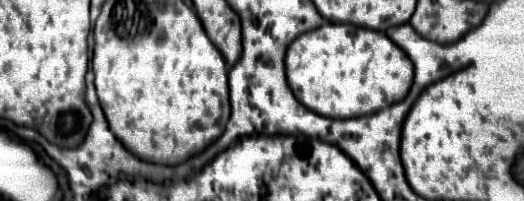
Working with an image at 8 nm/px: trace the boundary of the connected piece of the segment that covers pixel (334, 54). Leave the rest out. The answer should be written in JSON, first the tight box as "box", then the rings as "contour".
{"box":[285,23,413,119],"contour":[[[325,23],[319,29],[299,35],[287,49],[285,65],[287,65],[287,81],[293,95],[307,109],[333,119],[361,117],[385,109],[393,103],[399,103],[401,99],[405,99],[413,83],[411,59],[401,51],[401,47],[397,47],[395,43],[391,45],[391,39],[385,33],[341,23]]]}

